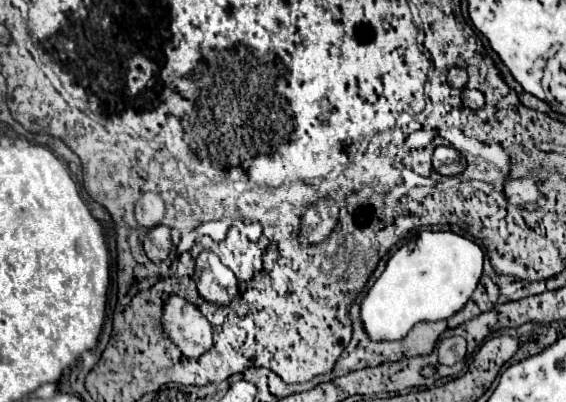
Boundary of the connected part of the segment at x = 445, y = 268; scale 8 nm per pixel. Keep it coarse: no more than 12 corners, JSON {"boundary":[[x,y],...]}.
{"boundary":[[422,231],[362,301],[372,339],[402,339],[472,297],[478,243]]}

